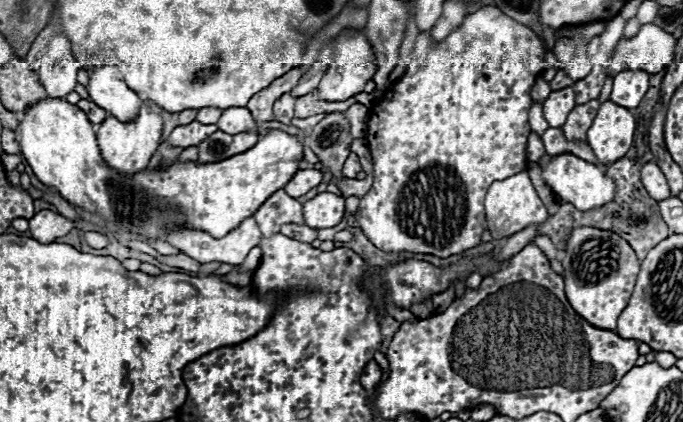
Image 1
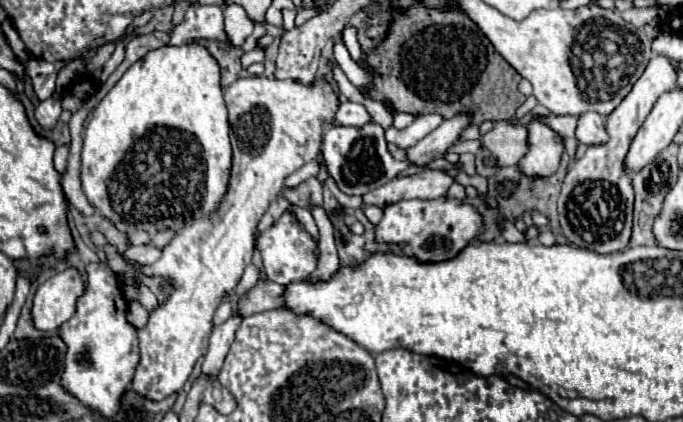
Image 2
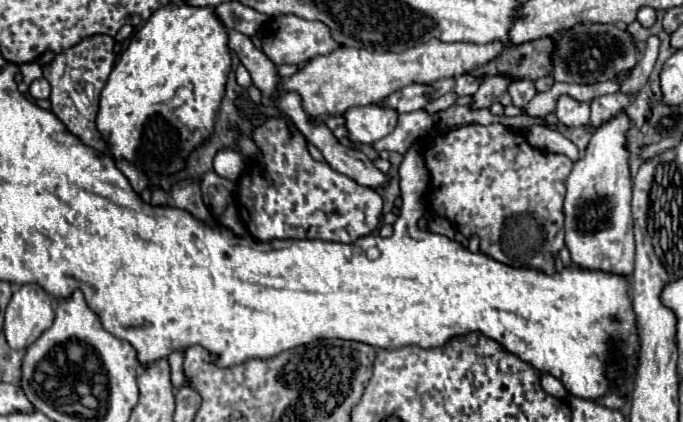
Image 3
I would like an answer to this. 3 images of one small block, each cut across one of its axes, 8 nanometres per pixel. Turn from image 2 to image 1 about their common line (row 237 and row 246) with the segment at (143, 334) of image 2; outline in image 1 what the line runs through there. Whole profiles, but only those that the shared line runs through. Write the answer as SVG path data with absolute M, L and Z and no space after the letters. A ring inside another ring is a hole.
M246 218L238 228L218 240L206 236L206 232L186 232L186 228L178 228L178 232L168 232L166 240L202 264L242 264L246 254L260 244L262 234L254 218Z

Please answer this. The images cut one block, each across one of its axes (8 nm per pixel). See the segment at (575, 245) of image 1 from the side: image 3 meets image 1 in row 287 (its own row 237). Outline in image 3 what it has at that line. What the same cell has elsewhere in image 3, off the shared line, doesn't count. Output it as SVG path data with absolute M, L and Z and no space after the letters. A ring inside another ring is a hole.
M618 112L614 118L604 122L592 136L586 154L574 162L574 168L566 180L566 198L564 198L564 230L566 246L572 254L572 262L580 268L604 270L612 274L634 272L634 220L632 220L632 178L630 178L630 152L626 148L626 136L632 128L632 120L626 112Z

